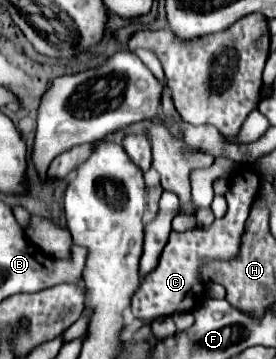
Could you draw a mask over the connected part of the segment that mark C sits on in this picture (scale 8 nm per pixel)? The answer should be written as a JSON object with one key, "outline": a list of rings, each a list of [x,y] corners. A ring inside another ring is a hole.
{"outline":[[[239,169],[233,175],[233,185],[225,195],[229,209],[223,219],[215,219],[209,229],[193,229],[185,233],[171,231],[157,267],[143,277],[143,283],[135,293],[135,299],[131,305],[133,315],[139,319],[157,319],[157,317],[169,317],[173,313],[195,309],[205,299],[205,285],[199,279],[201,261],[231,259],[239,251],[245,221],[257,193],[259,193],[259,177],[249,169]]]}

